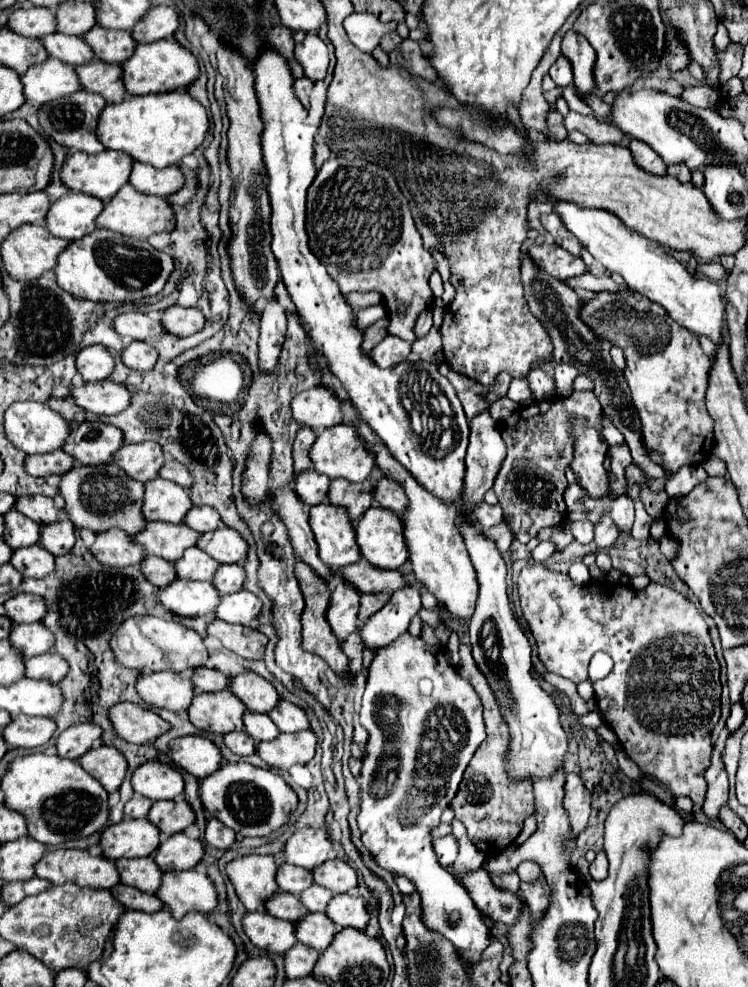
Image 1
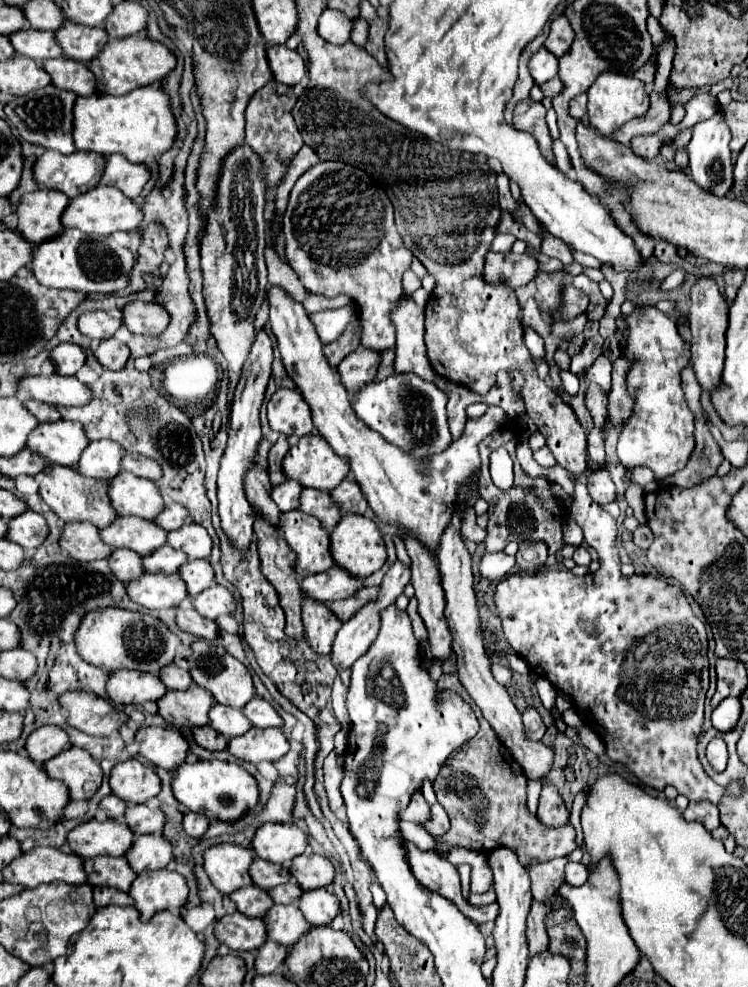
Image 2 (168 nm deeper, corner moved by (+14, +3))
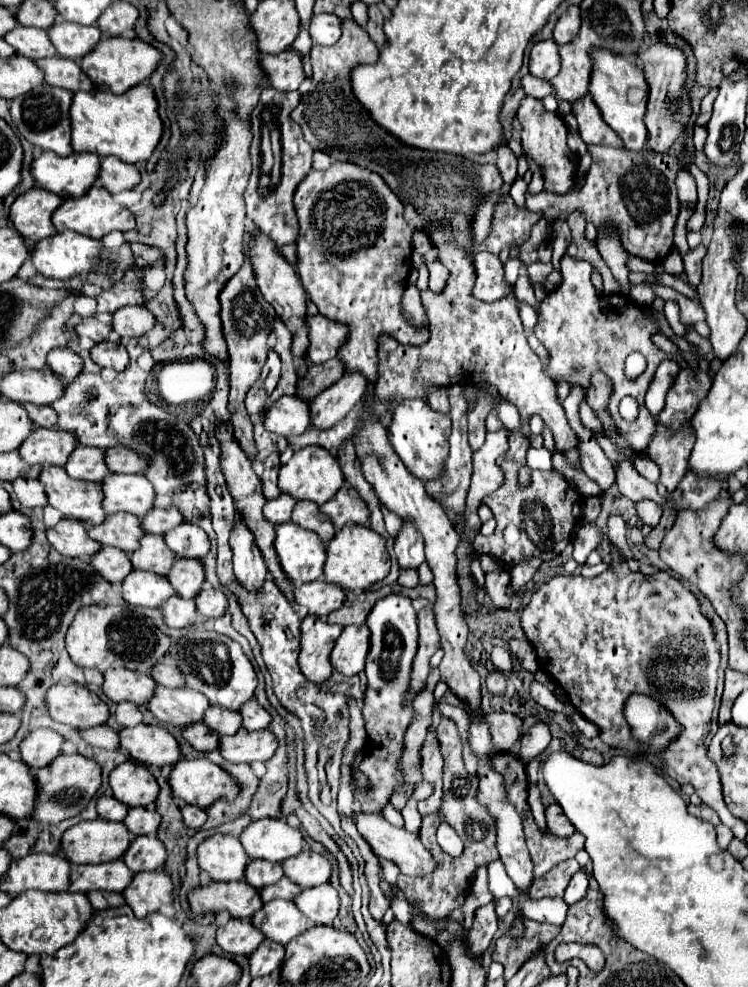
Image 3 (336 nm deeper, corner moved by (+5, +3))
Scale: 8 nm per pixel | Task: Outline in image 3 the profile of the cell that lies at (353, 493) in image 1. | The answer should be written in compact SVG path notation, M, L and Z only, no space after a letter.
M297 503L291 515L291 521L307 531L317 533L323 543L331 541L335 535L331 521L327 521L327 515L323 515L315 503Z

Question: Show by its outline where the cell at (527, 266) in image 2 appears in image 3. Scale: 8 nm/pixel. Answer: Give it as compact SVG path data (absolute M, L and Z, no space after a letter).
M479 251L471 257L473 267L475 267L475 287L473 287L473 297L479 301L497 301L505 293L511 293L511 287L503 283L503 265L497 255Z

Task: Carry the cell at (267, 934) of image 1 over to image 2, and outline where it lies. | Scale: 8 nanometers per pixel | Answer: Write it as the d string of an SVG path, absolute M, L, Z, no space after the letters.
M240 911L218 919L214 935L232 951L254 951L268 939L266 923L262 919L246 917Z

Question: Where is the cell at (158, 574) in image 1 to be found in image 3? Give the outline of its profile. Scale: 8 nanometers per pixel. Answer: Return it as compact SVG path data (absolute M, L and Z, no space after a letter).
M101 547L91 557L89 563L109 583L121 583L129 575L129 571L133 569L131 561L129 561L129 555L115 549L115 547Z

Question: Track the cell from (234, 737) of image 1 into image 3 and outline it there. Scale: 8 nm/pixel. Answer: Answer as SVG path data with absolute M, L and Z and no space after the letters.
M193 723L183 729L183 739L197 751L213 751L219 747L219 735L211 731L209 727L203 727L203 723Z

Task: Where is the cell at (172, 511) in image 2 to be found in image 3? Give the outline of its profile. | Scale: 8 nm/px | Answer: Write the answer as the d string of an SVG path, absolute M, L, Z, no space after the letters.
M153 507L143 519L141 519L141 527L147 533L157 533L163 535L167 533L171 527L177 527L183 523L183 517L179 515L179 511L175 507L165 507L165 509L157 509Z

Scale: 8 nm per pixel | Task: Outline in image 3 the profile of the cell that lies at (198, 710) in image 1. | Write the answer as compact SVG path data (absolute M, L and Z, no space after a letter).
M157 685L147 709L161 721L173 723L177 727L191 725L203 719L203 711L209 707L207 697L199 695L199 691L191 691L187 687L167 689Z

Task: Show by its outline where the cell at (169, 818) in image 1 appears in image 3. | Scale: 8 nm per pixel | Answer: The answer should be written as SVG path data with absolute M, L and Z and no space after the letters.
M129 807L129 813L123 823L131 835L155 835L161 817L145 807Z

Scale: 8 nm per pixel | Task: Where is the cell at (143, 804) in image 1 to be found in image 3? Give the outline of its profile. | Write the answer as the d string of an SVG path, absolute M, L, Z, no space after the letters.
M101 795L97 799L97 813L99 819L107 819L107 821L123 821L127 815L127 807L123 803L119 803L113 797L105 797Z

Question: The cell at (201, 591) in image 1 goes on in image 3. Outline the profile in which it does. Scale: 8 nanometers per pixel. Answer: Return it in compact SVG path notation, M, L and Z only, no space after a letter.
M131 571L121 585L121 597L133 607L161 607L175 591L163 575L151 575L149 571Z

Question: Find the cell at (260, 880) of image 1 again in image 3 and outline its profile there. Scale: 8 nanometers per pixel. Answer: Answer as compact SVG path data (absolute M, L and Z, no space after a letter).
M215 833L197 847L197 861L213 881L239 881L249 863L243 845L233 835Z

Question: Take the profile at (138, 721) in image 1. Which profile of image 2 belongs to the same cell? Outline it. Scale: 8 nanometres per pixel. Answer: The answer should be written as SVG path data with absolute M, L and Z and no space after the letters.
M70 691L62 695L60 703L62 703L64 715L68 717L68 723L88 735L108 737L126 723L124 713L116 711L110 701L94 693Z

